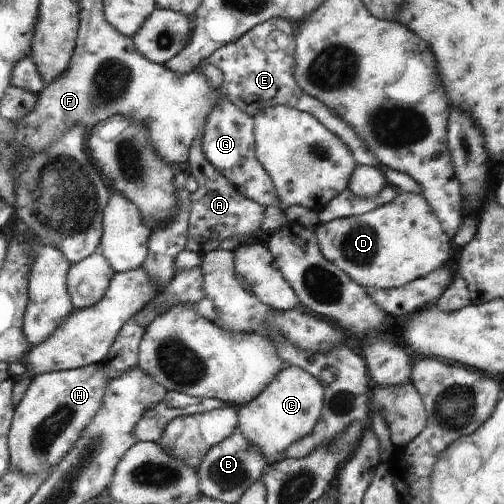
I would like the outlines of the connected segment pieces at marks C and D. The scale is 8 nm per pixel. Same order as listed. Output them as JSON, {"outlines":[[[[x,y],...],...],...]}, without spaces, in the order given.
{"outlines":[[[[286,366],[254,401],[238,407],[238,428],[260,447],[270,466],[284,460],[287,448],[314,430],[322,416],[324,400],[326,388],[315,375],[300,367]]],[[[400,193],[392,202],[380,205],[363,215],[320,223],[315,232],[323,255],[342,269],[356,284],[365,288],[402,288],[409,282],[426,277],[436,268],[440,269],[440,266],[446,264],[454,254],[443,223],[436,218],[427,199],[420,193]]]]}

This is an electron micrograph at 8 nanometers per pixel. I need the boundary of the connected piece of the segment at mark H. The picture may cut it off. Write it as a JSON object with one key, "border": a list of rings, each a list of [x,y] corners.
{"border":[[[96,364],[34,376],[15,406],[9,441],[9,470],[36,477],[58,465],[102,408],[112,380],[107,373],[105,364]]]}

